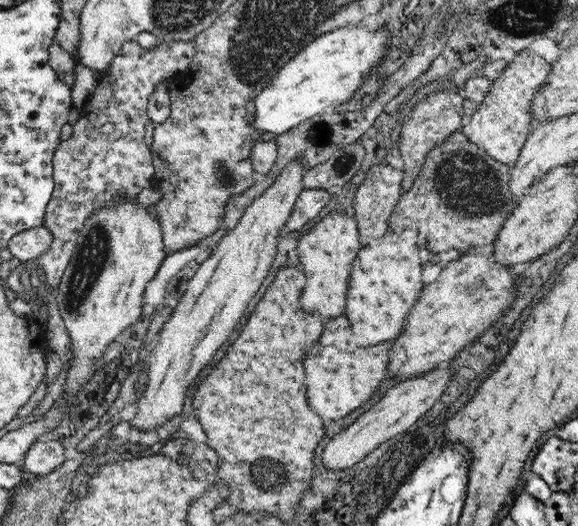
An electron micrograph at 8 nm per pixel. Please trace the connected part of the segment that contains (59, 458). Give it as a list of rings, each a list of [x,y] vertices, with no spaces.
[[[40,440],[24,455],[20,463],[30,476],[42,476],[54,471],[66,461],[64,447],[60,441]]]

